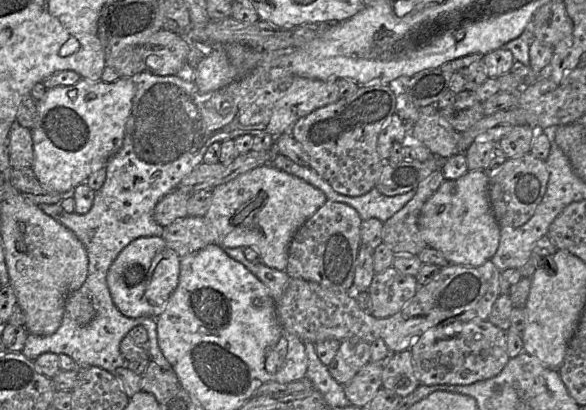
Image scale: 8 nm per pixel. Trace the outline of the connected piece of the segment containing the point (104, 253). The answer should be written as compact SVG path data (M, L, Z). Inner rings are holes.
M266 55L249 74L228 84L227 86L202 93L196 84L181 79L176 75L160 76L148 71L140 72L131 77L136 92L133 98L132 110L126 123L125 138L120 150L106 164L106 178L102 187L95 192L93 205L88 213L67 213L59 204L38 205L41 210L71 230L84 245L89 264L88 274L84 284L90 293L95 310L94 318L86 325L78 325L64 312L62 323L58 330L49 336L28 334L21 353L30 360L35 360L41 354L51 352L57 355L66 354L77 364L78 369L100 367L113 372L119 367L127 367L127 361L120 353L120 343L128 332L136 326L147 330L147 351L149 360L165 369L172 368L163 355L159 344L156 318L124 316L115 306L108 285L107 273L119 253L132 241L140 237L162 236L164 227L154 219L156 204L167 194L175 190L181 180L189 175L203 162L208 147L215 142L235 140L239 136L259 136L270 134L273 137L289 134L293 125L312 111L336 102L339 98L337 79L318 80L299 77L281 67L269 67L269 60L275 58Z

